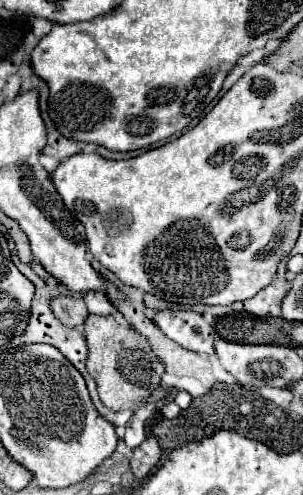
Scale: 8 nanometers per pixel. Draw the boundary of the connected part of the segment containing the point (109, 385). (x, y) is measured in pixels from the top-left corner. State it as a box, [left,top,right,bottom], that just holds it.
[85,315,165,411]

